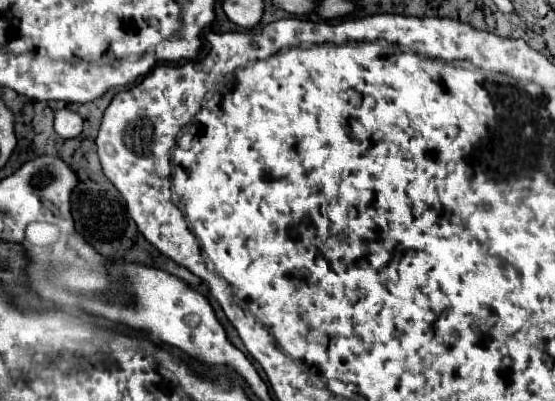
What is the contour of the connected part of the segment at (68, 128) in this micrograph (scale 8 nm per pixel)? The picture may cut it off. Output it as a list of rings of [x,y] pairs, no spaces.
[[[61,109],[55,113],[55,131],[59,137],[63,139],[75,139],[81,135],[83,129],[83,119],[69,111],[69,109]]]

